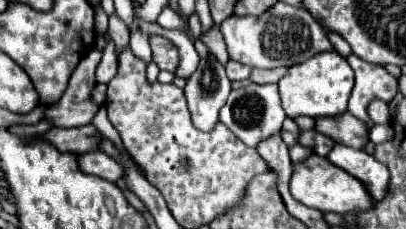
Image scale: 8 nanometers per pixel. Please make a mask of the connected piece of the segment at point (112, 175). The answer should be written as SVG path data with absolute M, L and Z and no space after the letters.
M86 152L86 154L80 154L78 156L78 162L80 162L80 168L88 174L96 174L100 178L106 178L110 182L116 182L118 178L124 178L126 170L124 166L108 156L106 152Z

